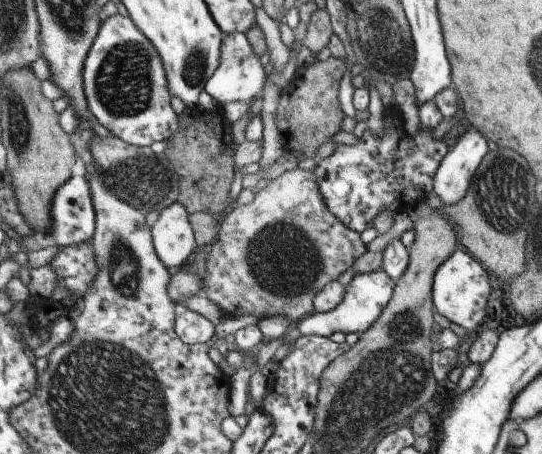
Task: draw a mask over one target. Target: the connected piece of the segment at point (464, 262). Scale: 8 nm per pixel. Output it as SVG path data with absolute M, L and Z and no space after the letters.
M460 248L456 249L437 269L433 278L434 312L445 317L449 322L459 325L466 330L466 333L470 332L484 317L490 291L492 291L490 277L482 269L482 265L476 263L472 257L468 257L468 253L460 251Z

